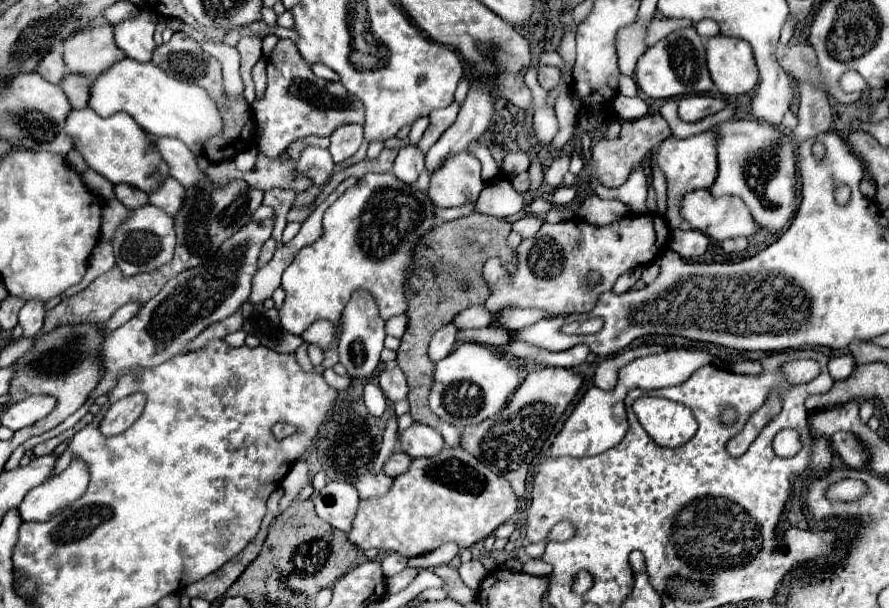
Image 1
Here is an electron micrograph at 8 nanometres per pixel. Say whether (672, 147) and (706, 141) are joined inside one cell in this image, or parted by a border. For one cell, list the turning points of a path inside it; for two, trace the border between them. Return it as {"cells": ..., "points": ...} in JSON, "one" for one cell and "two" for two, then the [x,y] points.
{"cells":"one","points":[[671,154]]}

